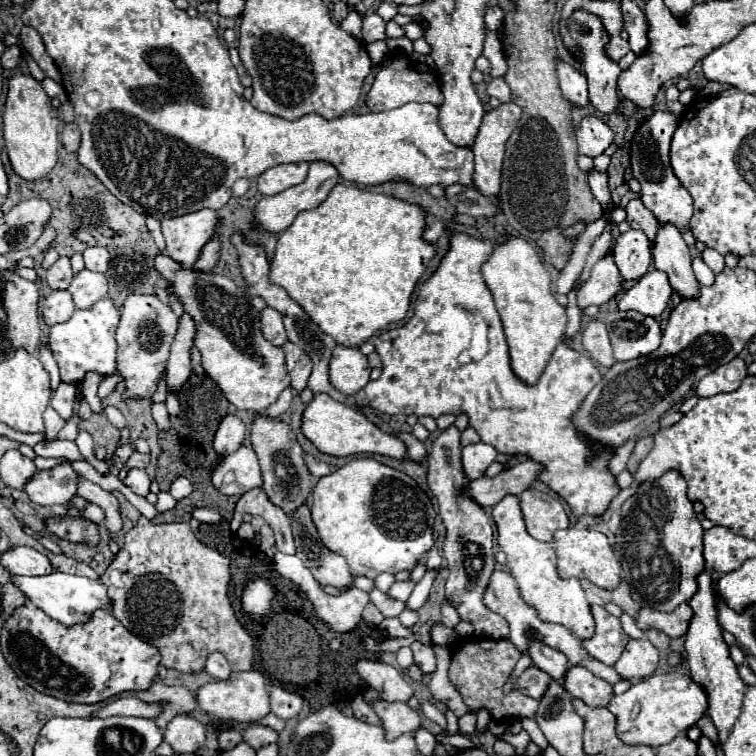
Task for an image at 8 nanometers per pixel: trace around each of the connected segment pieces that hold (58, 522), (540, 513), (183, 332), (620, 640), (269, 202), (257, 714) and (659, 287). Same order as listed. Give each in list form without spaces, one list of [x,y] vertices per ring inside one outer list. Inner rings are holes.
[[[75,495],[67,503],[67,513],[61,519],[55,519],[55,517],[45,519],[45,529],[59,539],[95,547],[101,535],[99,535],[99,525],[83,517],[83,509],[87,507],[87,503],[89,503],[87,499]]]
[[[527,489],[527,493],[521,493],[521,511],[525,517],[525,525],[531,537],[553,543],[553,533],[557,529],[567,529],[569,515],[565,513],[559,499],[541,493],[537,489]]]
[[[183,313],[179,319],[177,335],[171,345],[171,357],[167,363],[167,389],[177,391],[191,377],[191,347],[195,339],[195,321],[189,313]]]
[[[591,605],[591,613],[595,619],[595,635],[591,639],[583,639],[583,647],[591,657],[599,659],[605,665],[613,665],[623,653],[629,635],[621,629],[617,617],[609,615],[601,605]]]
[[[315,161],[309,165],[309,173],[307,173],[307,179],[295,187],[289,187],[285,189],[283,193],[279,195],[273,195],[273,197],[263,197],[257,207],[255,207],[255,215],[253,215],[253,227],[259,227],[267,233],[275,233],[279,235],[281,231],[285,231],[293,221],[295,217],[301,213],[301,211],[307,211],[307,209],[313,209],[317,207],[319,203],[325,201],[325,197],[329,195],[329,191],[333,189],[333,185],[337,183],[339,179],[339,173],[337,169],[331,165],[331,163],[325,163],[325,161]]]
[[[259,671],[231,673],[225,681],[211,681],[197,691],[197,707],[217,719],[229,721],[259,721],[269,713],[269,693],[265,677]]]
[[[651,269],[629,291],[619,297],[619,311],[639,311],[647,317],[659,317],[671,299],[671,285],[663,271]]]

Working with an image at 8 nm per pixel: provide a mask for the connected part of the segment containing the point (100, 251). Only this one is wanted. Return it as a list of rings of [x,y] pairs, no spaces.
[[[87,247],[83,251],[83,259],[85,259],[85,267],[89,271],[105,273],[109,267],[109,251],[105,247]]]

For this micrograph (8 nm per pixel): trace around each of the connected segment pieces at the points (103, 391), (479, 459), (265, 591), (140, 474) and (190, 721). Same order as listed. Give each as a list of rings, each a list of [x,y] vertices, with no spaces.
[[[115,373],[115,375],[107,375],[103,381],[101,381],[101,385],[99,385],[99,391],[97,391],[97,397],[99,399],[103,399],[103,397],[107,397],[113,389],[115,389],[115,385],[121,381],[121,377]]]
[[[473,443],[461,449],[461,463],[463,463],[463,471],[469,479],[479,479],[483,477],[485,469],[497,459],[497,451],[495,447],[487,445],[487,443]]]
[[[253,579],[243,587],[241,607],[249,617],[261,621],[269,613],[275,595],[277,589],[269,579]]]
[[[131,469],[127,473],[127,477],[125,477],[125,485],[129,485],[137,495],[145,497],[149,493],[151,481],[149,481],[149,477],[147,477],[147,473],[143,469]]]
[[[177,715],[173,721],[169,721],[163,739],[177,755],[195,753],[205,743],[205,725],[193,717]]]

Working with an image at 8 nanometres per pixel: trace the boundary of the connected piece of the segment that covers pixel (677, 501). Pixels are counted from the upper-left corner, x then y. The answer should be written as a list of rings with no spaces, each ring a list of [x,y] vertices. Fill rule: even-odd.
[[[675,469],[665,471],[655,481],[645,481],[621,507],[621,531],[617,535],[615,553],[623,565],[623,579],[631,587],[631,597],[659,611],[671,611],[677,605],[689,601],[697,591],[697,575],[705,569],[703,561],[703,527],[693,511],[693,503],[687,499],[687,481]]]

